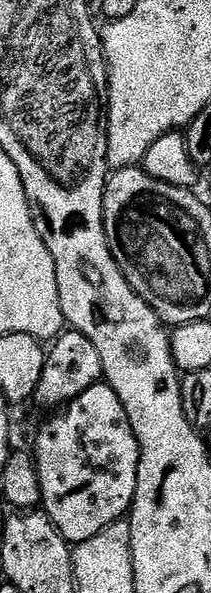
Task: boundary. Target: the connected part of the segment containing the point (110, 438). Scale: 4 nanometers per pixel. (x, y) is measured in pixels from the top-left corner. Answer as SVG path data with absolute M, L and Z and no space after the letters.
M99 383L88 387L88 391L61 406L55 413L58 414L39 427L32 453L40 475L41 508L58 534L75 546L92 539L92 535L100 535L104 527L123 520L129 514L136 495L138 464L142 453L134 438L132 423L124 411L124 403L120 403L120 395L116 395L110 385Z

